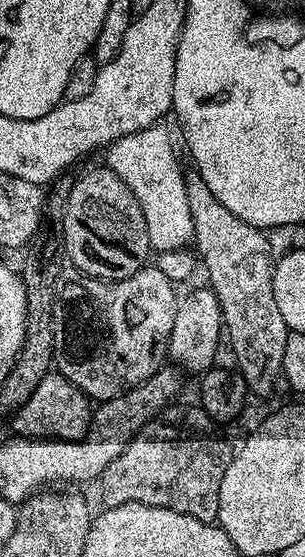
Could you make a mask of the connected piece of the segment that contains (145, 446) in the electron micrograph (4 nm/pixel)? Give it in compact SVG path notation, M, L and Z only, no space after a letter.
M193 406L166 408L125 447L125 451L102 472L101 506L108 508L138 502L217 522L219 484L231 457L231 446L216 434L215 423L204 410Z

